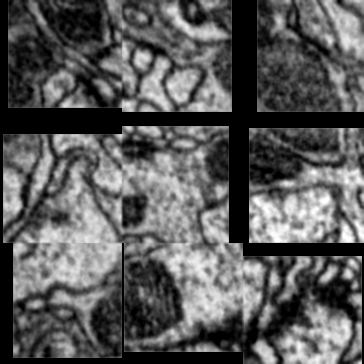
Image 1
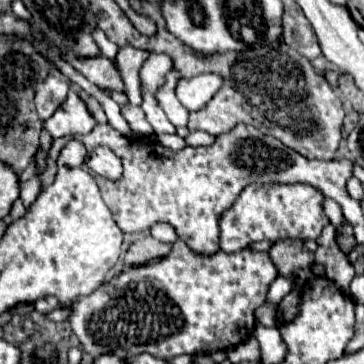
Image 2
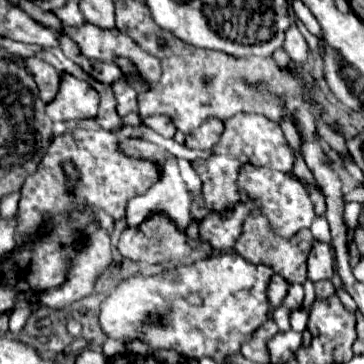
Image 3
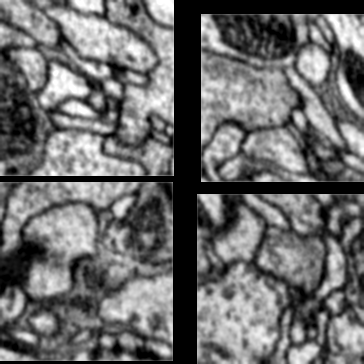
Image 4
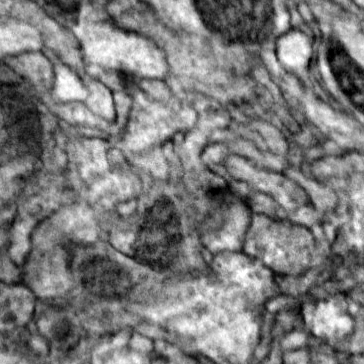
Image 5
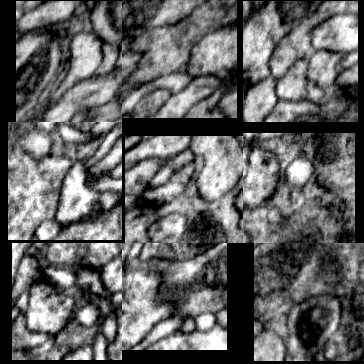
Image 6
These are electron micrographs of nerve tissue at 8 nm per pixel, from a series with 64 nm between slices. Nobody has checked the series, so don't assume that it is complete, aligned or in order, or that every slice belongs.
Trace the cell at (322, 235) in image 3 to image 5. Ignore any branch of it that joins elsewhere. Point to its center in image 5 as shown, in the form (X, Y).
(322, 197)

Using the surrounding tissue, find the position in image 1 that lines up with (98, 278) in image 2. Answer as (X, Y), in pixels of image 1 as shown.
(111, 272)

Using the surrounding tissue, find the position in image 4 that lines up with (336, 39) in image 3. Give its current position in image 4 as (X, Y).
(354, 53)

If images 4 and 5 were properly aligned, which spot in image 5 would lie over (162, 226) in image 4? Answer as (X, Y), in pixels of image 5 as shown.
(172, 229)

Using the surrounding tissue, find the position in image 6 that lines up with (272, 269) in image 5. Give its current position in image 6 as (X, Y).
(102, 264)

